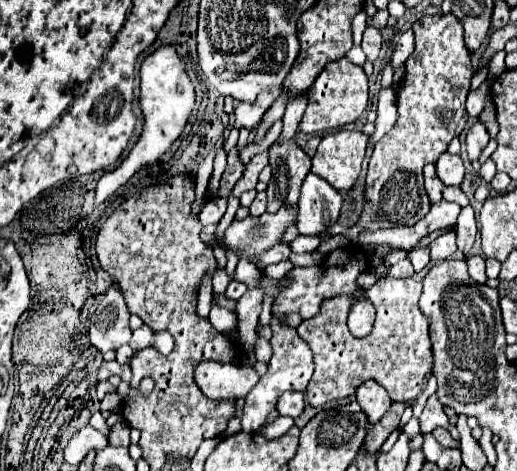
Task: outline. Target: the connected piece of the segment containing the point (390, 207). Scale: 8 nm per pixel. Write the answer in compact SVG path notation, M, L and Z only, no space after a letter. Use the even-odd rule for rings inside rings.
M424 16L414 22L414 36L416 36L416 48L412 56L406 62L406 74L396 86L396 106L398 106L398 120L394 128L374 146L370 164L368 164L368 176L366 176L366 186L364 186L364 210L358 218L358 222L348 228L344 234L331 237L328 241L322 242L320 248L322 252L332 252L336 248L346 248L358 244L358 236L364 230L380 230L380 228L396 228L396 226L414 226L420 218L424 218L430 210L430 200L424 190L422 182L422 168L428 162L436 162L440 154L446 152L448 144L452 138L456 138L468 120L464 102L470 86L470 78L474 74L472 62L470 62L470 52L466 50L464 44L464 32L462 24L452 16Z

